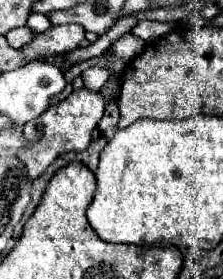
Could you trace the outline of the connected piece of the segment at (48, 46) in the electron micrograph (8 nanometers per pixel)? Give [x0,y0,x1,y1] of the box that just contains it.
[23,25,85,61]

